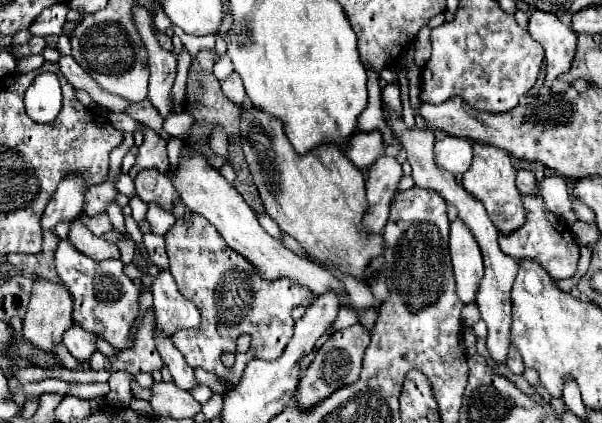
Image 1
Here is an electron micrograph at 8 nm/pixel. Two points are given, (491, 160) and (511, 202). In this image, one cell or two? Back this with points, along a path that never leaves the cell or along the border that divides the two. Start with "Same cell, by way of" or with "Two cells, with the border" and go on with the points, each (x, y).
Same cell, by way of (499, 181)

